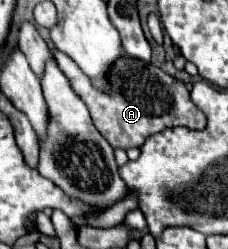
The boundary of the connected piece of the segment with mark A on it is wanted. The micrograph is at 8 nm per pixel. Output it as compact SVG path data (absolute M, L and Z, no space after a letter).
M55 51L55 59L59 63L59 69L71 81L75 93L87 103L95 127L115 149L117 147L119 149L141 147L147 137L151 137L167 127L183 125L189 129L205 129L205 125L207 125L205 115L191 101L191 95L189 95L185 83L163 73L161 69L157 69L151 63L143 63L143 61L131 59L131 57L119 59L109 75L111 93L103 93L91 85L87 75L65 53Z

